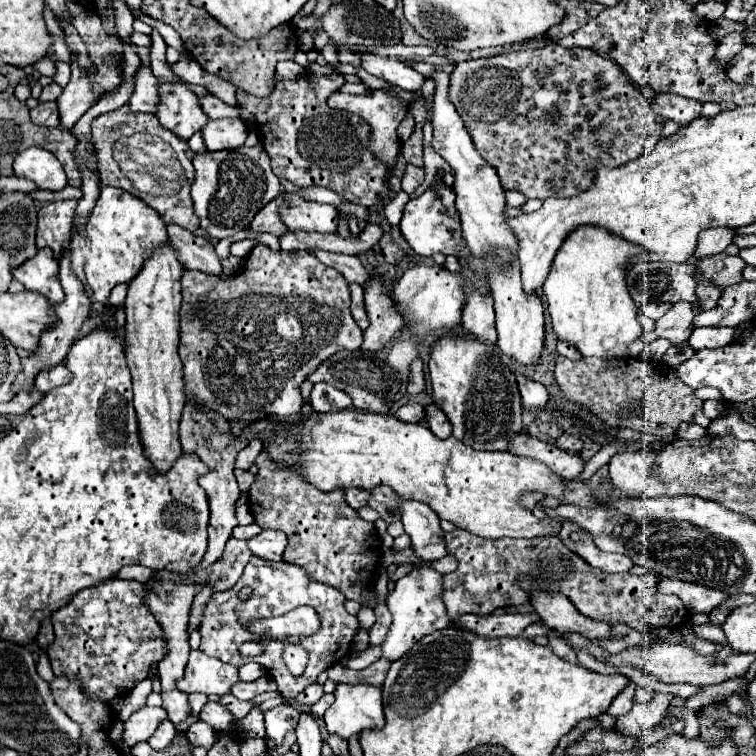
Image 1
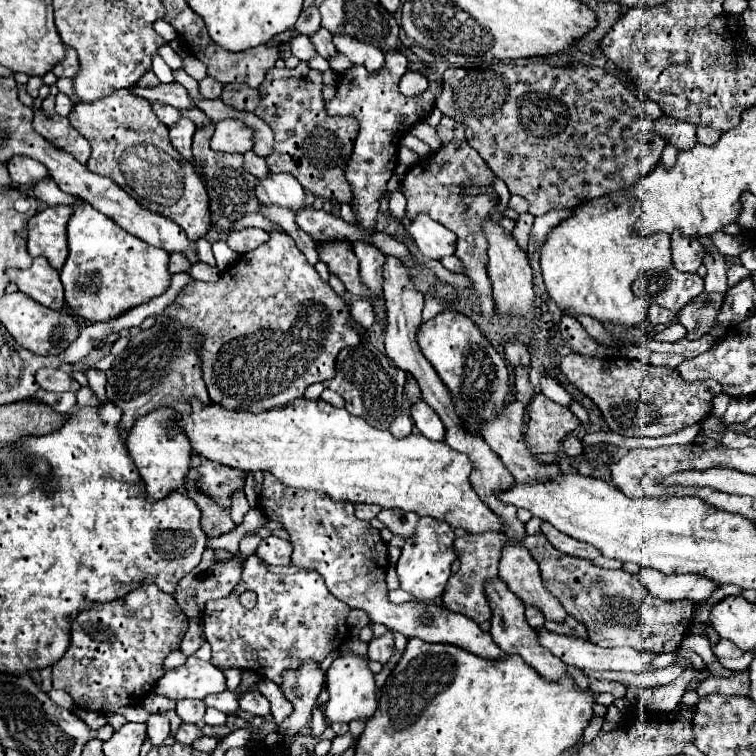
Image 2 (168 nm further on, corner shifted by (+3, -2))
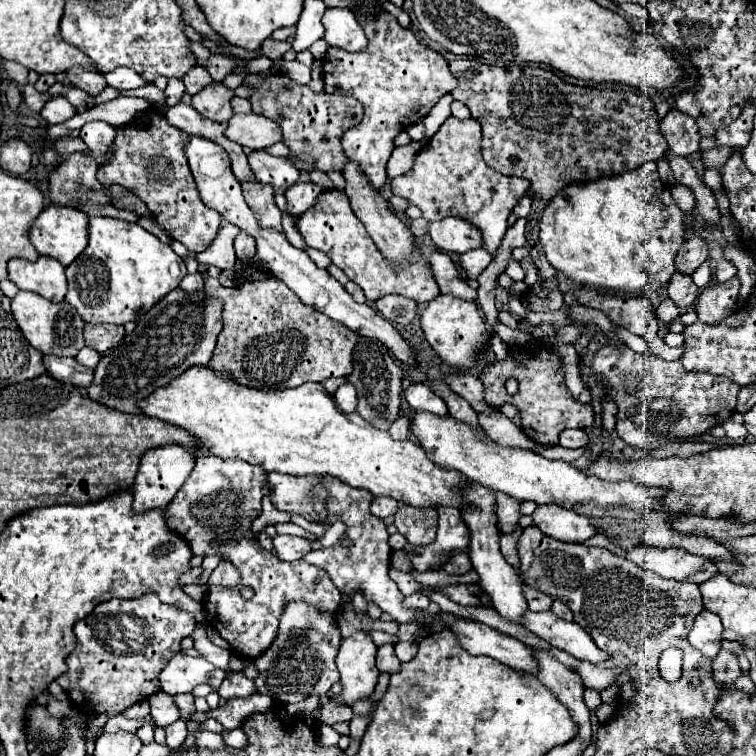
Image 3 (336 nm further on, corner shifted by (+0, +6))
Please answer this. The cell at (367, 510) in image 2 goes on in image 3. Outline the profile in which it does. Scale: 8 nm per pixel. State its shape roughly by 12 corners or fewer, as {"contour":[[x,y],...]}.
{"contour":[[378,496],[372,514],[378,518],[392,516],[398,502],[390,496]]}

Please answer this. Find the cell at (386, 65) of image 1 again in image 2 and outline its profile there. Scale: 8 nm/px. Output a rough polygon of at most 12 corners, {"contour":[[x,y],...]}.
{"contour":[[335,34],[337,50],[371,72],[385,66],[385,54],[351,36]]}

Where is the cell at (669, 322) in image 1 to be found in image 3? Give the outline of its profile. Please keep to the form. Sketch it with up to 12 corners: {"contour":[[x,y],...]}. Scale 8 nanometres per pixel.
{"contour":[[738,276],[706,286],[696,302],[702,322],[722,322],[734,312]]}

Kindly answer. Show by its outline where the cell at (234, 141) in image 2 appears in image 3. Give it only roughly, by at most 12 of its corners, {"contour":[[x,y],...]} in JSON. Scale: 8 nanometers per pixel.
{"contour":[[234,114],[226,138],[250,150],[280,142],[276,122]]}

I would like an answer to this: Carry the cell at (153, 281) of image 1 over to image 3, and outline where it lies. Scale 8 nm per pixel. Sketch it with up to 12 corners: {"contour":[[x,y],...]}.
{"contour":[[182,446],[148,450],[132,486],[134,514],[166,508],[194,468]]}

